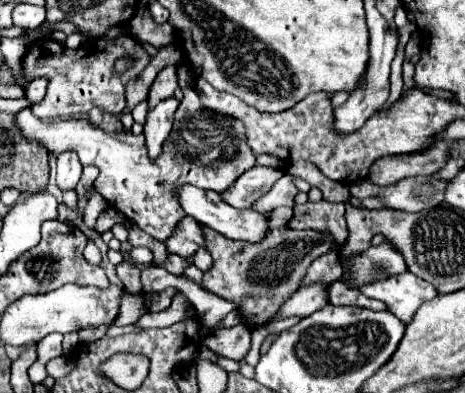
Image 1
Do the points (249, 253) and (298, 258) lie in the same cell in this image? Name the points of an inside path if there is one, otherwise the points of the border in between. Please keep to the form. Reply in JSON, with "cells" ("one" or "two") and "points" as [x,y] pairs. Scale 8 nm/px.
{"cells":"one","points":[[274,252]]}

